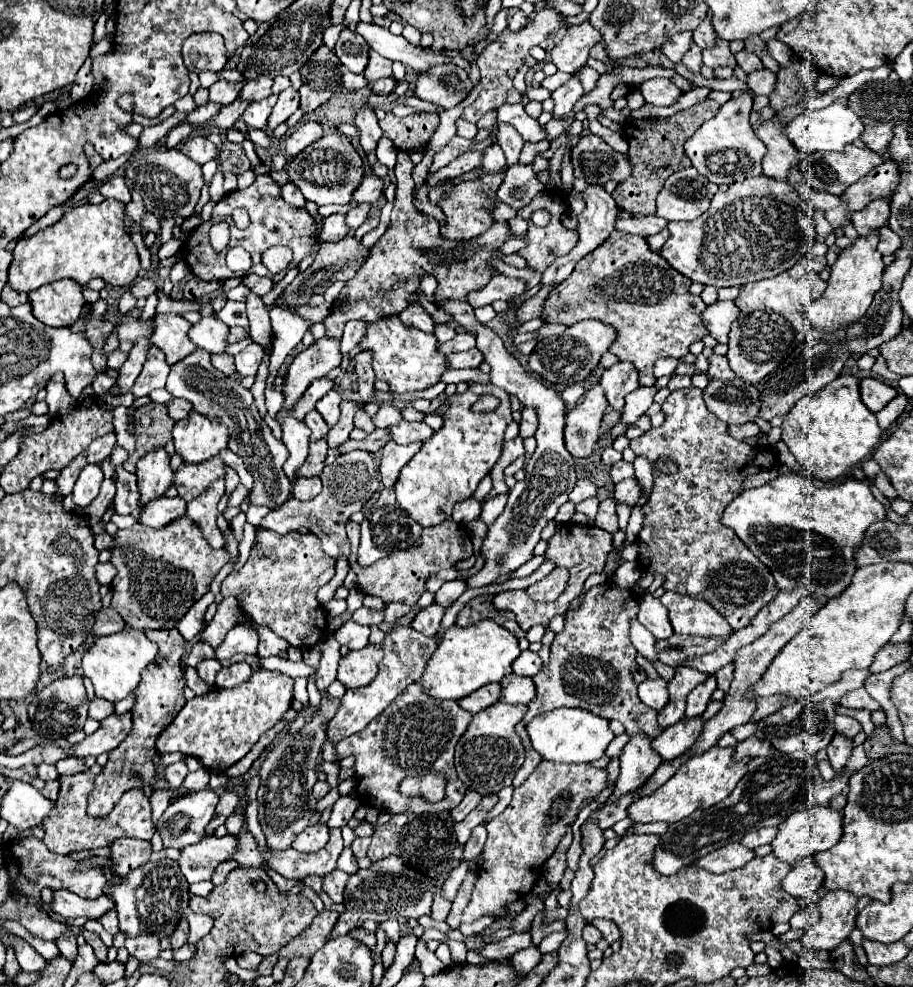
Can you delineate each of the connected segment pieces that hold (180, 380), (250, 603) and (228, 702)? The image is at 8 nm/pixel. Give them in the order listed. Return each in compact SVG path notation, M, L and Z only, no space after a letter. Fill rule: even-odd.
M197 348L185 360L173 364L171 372L167 376L165 388L175 398L189 400L199 414L227 426L229 450L233 450L235 454L239 454L245 460L245 466L249 468L249 472L255 478L253 488L249 492L251 506L267 506L269 510L277 510L293 496L291 494L291 480L283 472L283 464L289 458L287 446L273 436L271 428L263 422L257 408L253 408L253 404L255 404L253 394L247 388L243 388L243 384L237 382L235 378L229 378L229 376L221 374L219 370L215 370L215 366L211 364L209 352Z
M257 528L249 560L237 574L229 574L223 580L221 594L245 594L241 600L241 610L251 622L267 626L295 648L311 648L323 638L327 626L327 614L317 602L315 594L333 576L335 560L321 550L319 538L315 534L277 534L273 530Z
M259 668L253 672L249 682L245 682L245 686L235 686L233 690L211 688L207 694L187 700L183 710L167 726L165 734L161 734L161 740L157 740L157 750L183 752L199 758L211 772L225 772L285 716L291 702L293 678Z

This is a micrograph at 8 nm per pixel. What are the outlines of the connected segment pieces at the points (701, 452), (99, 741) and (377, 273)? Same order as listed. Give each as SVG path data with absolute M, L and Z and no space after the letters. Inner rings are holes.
M695 386L671 392L671 396L663 402L663 414L665 422L659 428L651 428L649 432L631 440L631 450L637 456L645 456L653 466L653 490L647 504L643 506L645 524L637 536L641 566L645 572L663 574L667 580L663 582L665 590L709 602L727 618L733 630L741 630L757 616L763 606L767 606L777 596L779 590L769 568L751 554L751 550L745 546L745 542L741 542L741 538L737 538L733 530L721 524L721 516L727 504L745 490L743 480L751 474L777 468L779 458L775 456L773 448L755 448L747 442L731 438L727 424L721 422L715 414L709 414L703 402L703 390ZM659 460L669 460L677 464L679 470L675 474L663 474L655 468Z
M131 712L125 714L113 714L109 718L105 718L105 722L101 722L99 730L91 736L87 736L81 744L75 744L69 748L69 752L73 756L85 758L85 756L99 756L103 752L111 752L113 748L117 748L127 734L131 732L133 720L131 720Z
M407 152L397 154L395 178L397 178L397 198L391 210L391 226L369 250L365 264L347 282L337 298L331 314L325 318L327 336L341 338L343 324L347 320L367 320L377 322L381 318L399 314L407 308L407 296L419 288L421 274L429 272L437 278L439 286L435 294L449 300L465 300L467 292L483 288L491 280L491 266L487 260L495 250L511 236L507 222L493 222L493 226L469 242L449 242L439 236L439 222L433 216L419 214L413 206L413 162Z

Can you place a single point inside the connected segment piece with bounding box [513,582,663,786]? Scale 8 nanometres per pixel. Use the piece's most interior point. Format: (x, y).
(591, 662)

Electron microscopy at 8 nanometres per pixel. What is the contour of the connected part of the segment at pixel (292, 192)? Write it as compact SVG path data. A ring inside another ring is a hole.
M287 182L285 186L283 186L283 190L281 190L281 196L283 196L283 200L285 202L289 202L289 204L293 204L295 208L305 208L305 204L307 204L307 200L305 200L305 196L291 184L291 182Z

